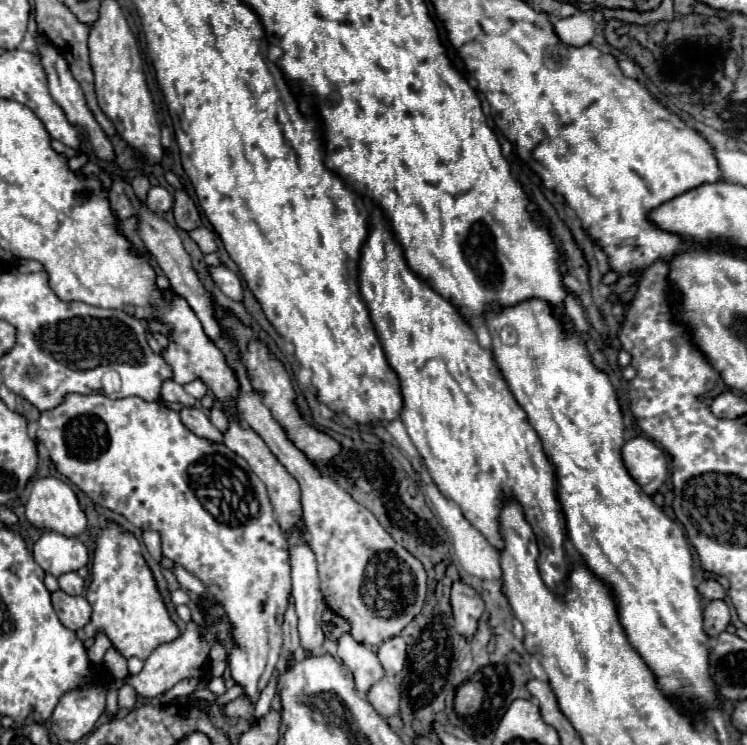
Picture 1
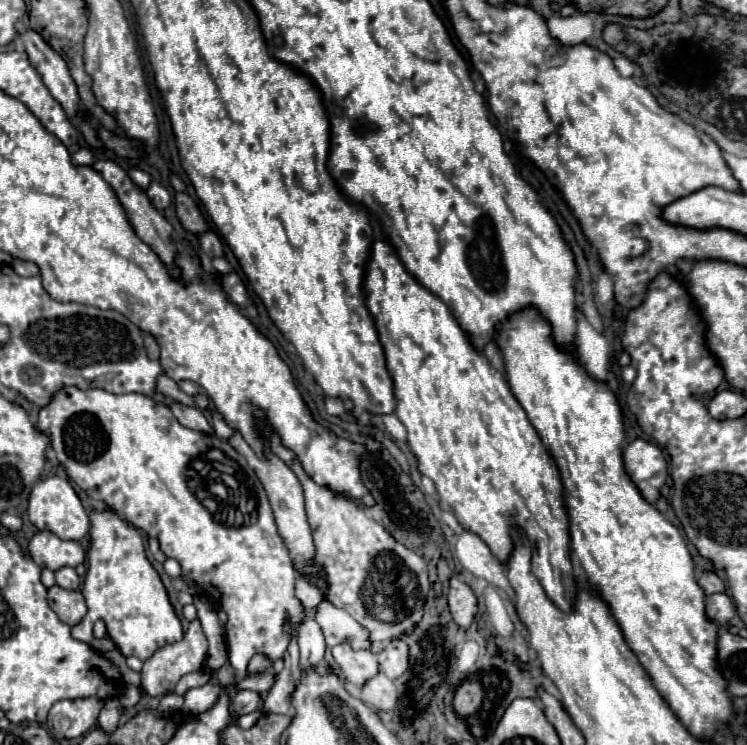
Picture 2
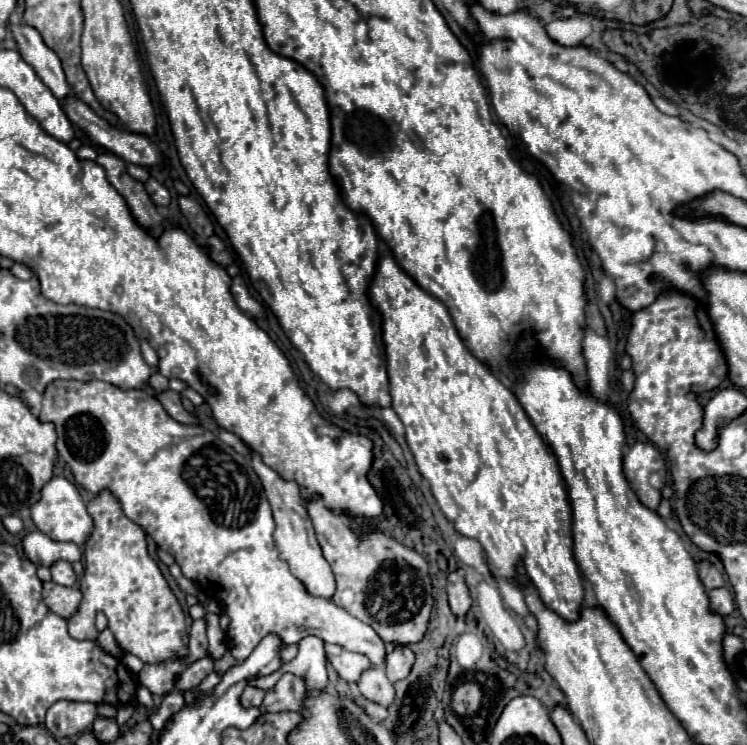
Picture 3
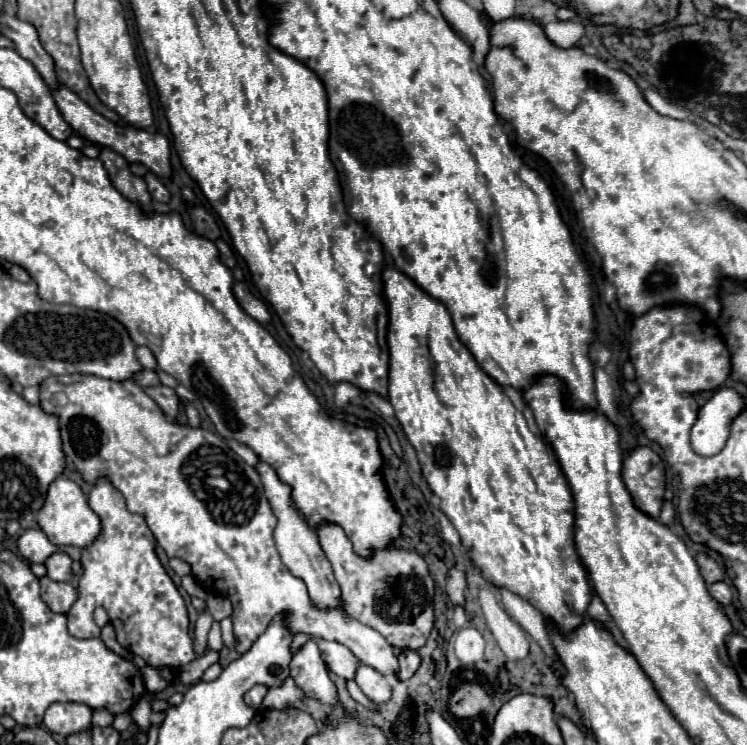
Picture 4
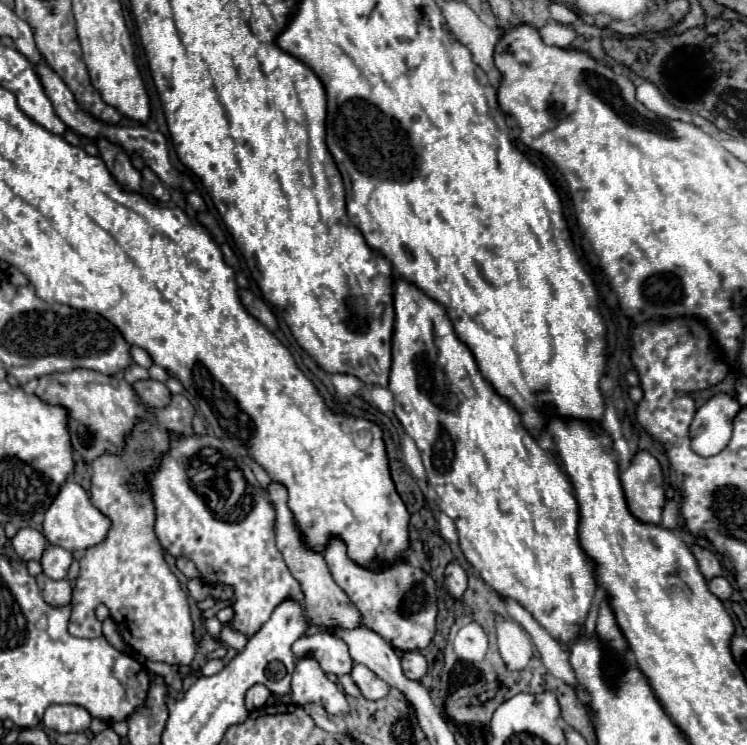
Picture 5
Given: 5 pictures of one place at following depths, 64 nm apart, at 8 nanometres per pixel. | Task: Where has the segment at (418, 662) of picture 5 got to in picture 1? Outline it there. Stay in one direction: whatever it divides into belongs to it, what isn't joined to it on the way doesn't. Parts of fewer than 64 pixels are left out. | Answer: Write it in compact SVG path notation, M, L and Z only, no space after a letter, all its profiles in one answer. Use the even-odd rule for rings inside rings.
M394 636L386 640L378 650L378 660L386 674L398 674L404 668L406 660L406 642L402 636Z

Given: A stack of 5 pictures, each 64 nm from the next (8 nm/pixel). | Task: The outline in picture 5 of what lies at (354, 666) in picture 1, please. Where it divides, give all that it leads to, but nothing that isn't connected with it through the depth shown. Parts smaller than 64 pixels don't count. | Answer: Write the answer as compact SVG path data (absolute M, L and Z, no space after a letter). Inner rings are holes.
M314 634L308 638L300 638L294 642L292 652L296 660L304 656L304 652L312 652L316 660L320 660L320 666L324 668L324 672L332 672L336 676L350 674L354 666L350 652L346 648L346 642L330 634Z

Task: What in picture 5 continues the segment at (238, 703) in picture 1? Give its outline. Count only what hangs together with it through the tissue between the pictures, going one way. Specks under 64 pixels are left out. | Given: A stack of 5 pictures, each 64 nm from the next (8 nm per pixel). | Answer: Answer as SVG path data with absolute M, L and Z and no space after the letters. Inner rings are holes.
M256 684L252 686L248 692L246 692L246 708L252 712L252 710L258 710L266 704L266 700L270 698L270 690L262 684Z

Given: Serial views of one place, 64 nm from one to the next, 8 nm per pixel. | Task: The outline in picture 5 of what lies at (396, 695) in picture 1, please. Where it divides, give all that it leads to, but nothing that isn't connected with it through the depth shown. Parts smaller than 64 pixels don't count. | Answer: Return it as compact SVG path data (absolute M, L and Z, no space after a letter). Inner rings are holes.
M356 664L352 668L350 676L358 684L362 696L368 698L368 700L382 700L390 690L390 686L380 676L376 676L370 668L366 668L362 664Z

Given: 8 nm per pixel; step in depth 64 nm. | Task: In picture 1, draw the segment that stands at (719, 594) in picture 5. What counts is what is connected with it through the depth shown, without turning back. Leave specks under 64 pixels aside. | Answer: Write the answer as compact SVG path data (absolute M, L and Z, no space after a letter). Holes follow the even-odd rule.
M716 600L716 604L708 604L704 608L704 632L714 638L718 636L730 622L730 612L726 602Z

